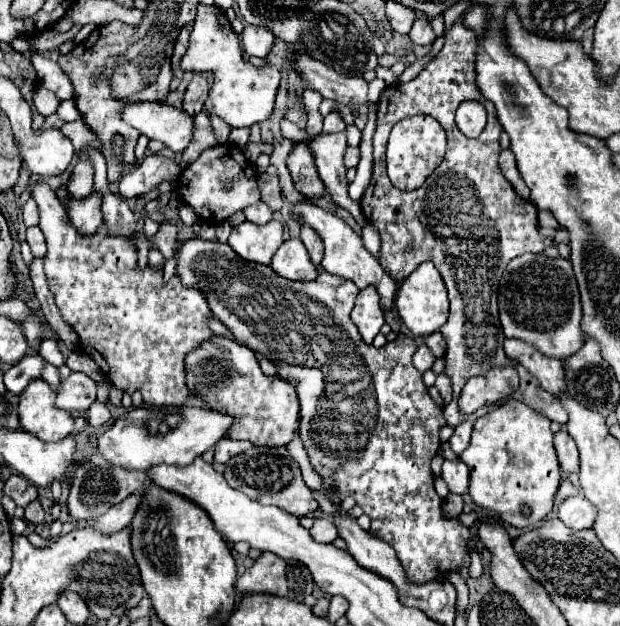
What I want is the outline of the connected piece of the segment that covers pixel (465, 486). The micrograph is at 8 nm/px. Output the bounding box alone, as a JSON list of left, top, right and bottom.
[441,460,469,494]

